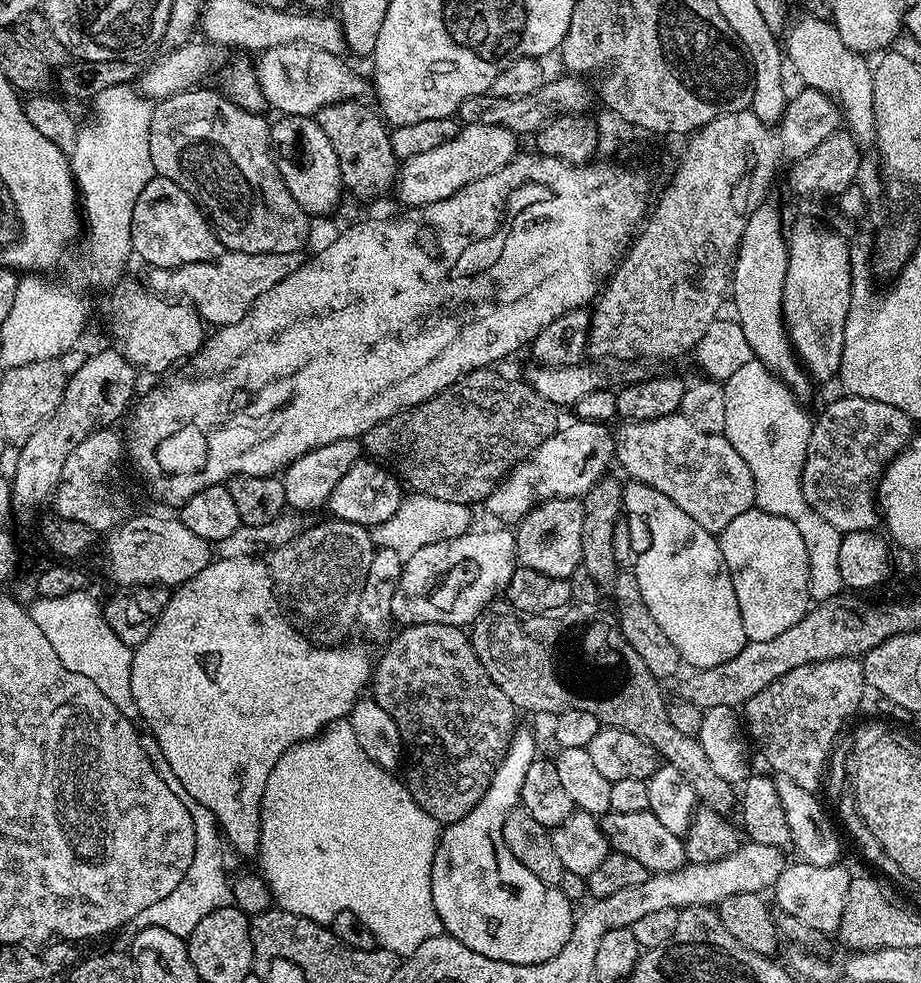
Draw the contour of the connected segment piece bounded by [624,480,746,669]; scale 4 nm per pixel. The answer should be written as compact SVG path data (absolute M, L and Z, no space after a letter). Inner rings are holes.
M632 480L624 484L624 512L633 512L644 519L648 527L648 549L641 551L636 557L635 573L638 578L638 590L642 590L642 598L646 606L650 606L650 614L654 614L654 622L666 630L666 638L674 642L674 650L678 650L681 661L693 669L718 666L734 654L743 650L746 637L742 630L742 614L738 610L738 598L734 594L732 579L728 573L726 562L722 558L720 541L713 533L707 532L686 510L674 506L666 494L646 486L642 482Z

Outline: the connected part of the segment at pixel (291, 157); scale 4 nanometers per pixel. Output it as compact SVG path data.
M281 115L279 119L277 124L271 125L274 155L294 202L312 218L334 211L340 204L342 185L338 154L334 154L330 138L326 138L320 123L311 116Z

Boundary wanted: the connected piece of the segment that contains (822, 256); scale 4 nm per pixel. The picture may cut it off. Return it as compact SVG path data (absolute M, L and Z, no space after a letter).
M800 216L790 224L788 238L788 266L786 268L786 286L784 287L784 325L788 328L788 337L798 353L798 359L805 372L813 381L835 381L840 375L842 349L844 349L844 331L846 318L850 314L852 297L852 266L850 264L850 244L843 240L832 228L827 228L820 220L812 216Z

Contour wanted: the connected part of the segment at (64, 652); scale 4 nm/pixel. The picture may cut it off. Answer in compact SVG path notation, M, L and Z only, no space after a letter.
M91 591L62 594L62 598L33 599L30 611L34 622L38 622L38 630L46 634L50 646L54 646L54 654L62 658L62 666L66 670L74 670L74 674L83 674L90 678L122 714L129 718L136 716L134 690L130 690L130 674L132 673L133 649L114 630L110 630L110 622L106 622L101 601L91 596Z

